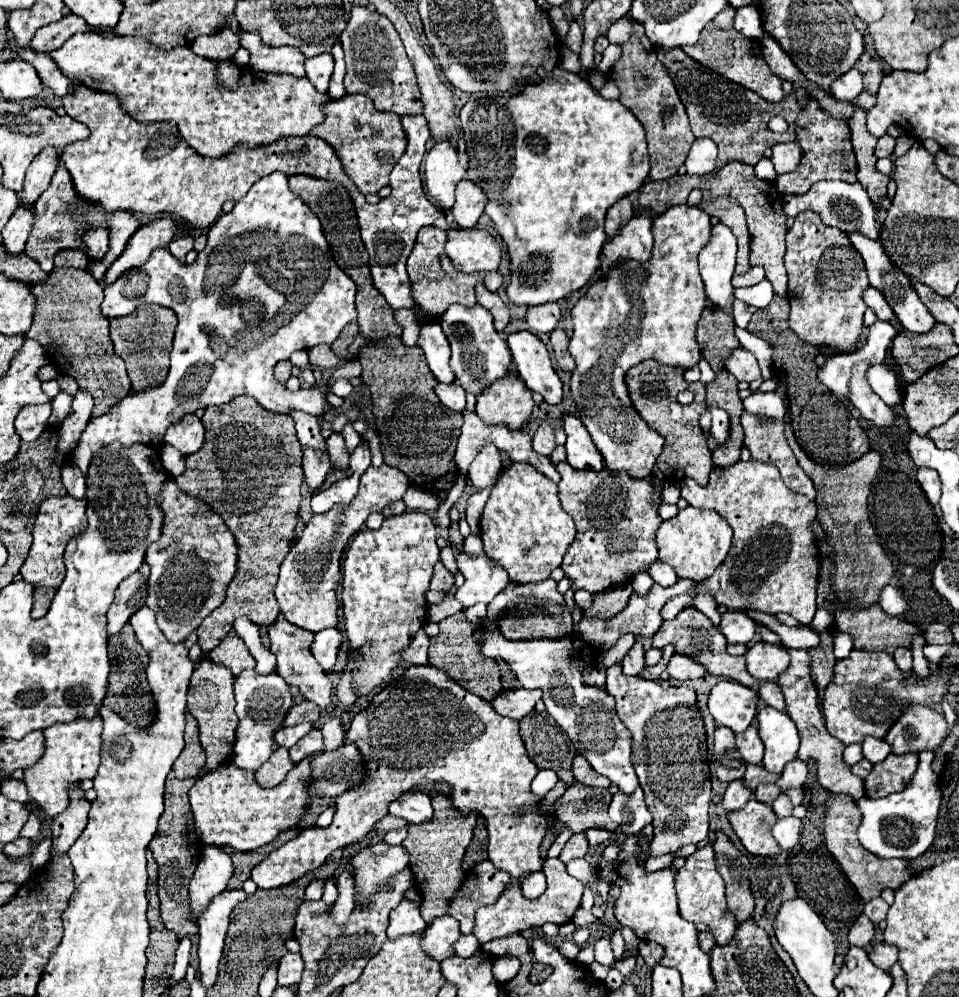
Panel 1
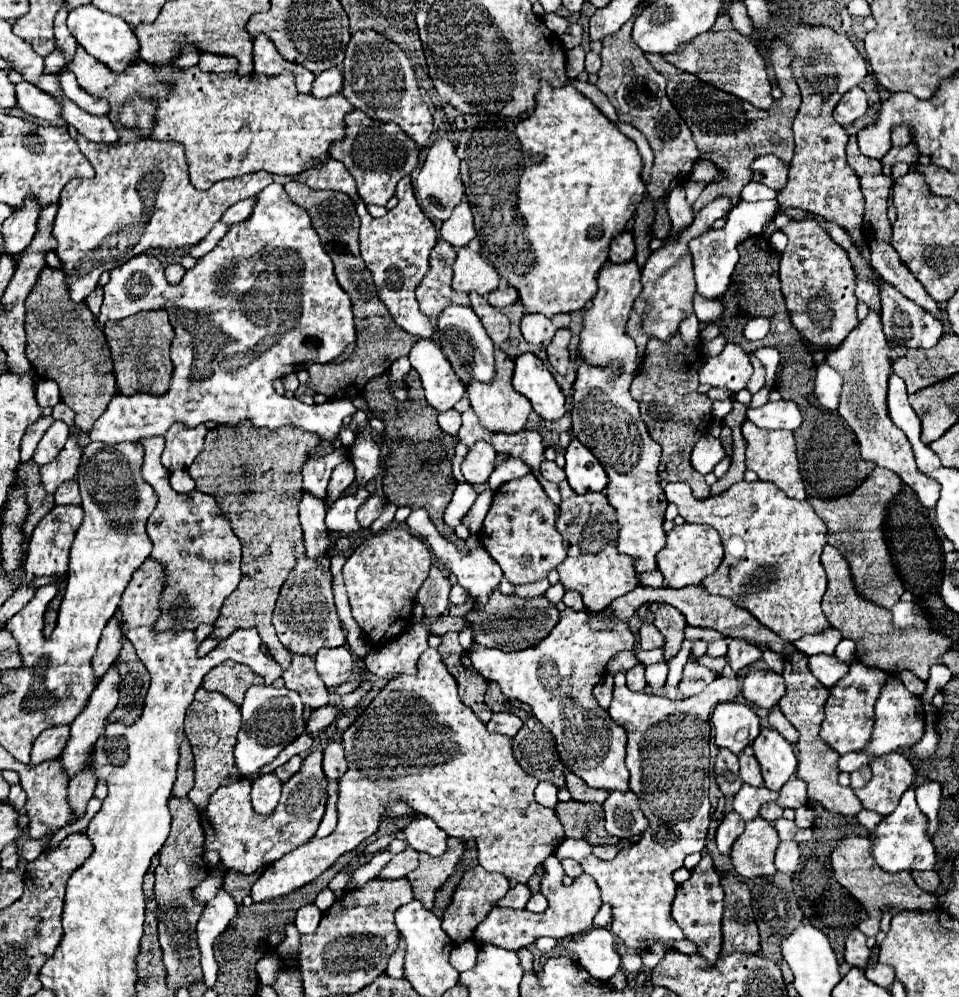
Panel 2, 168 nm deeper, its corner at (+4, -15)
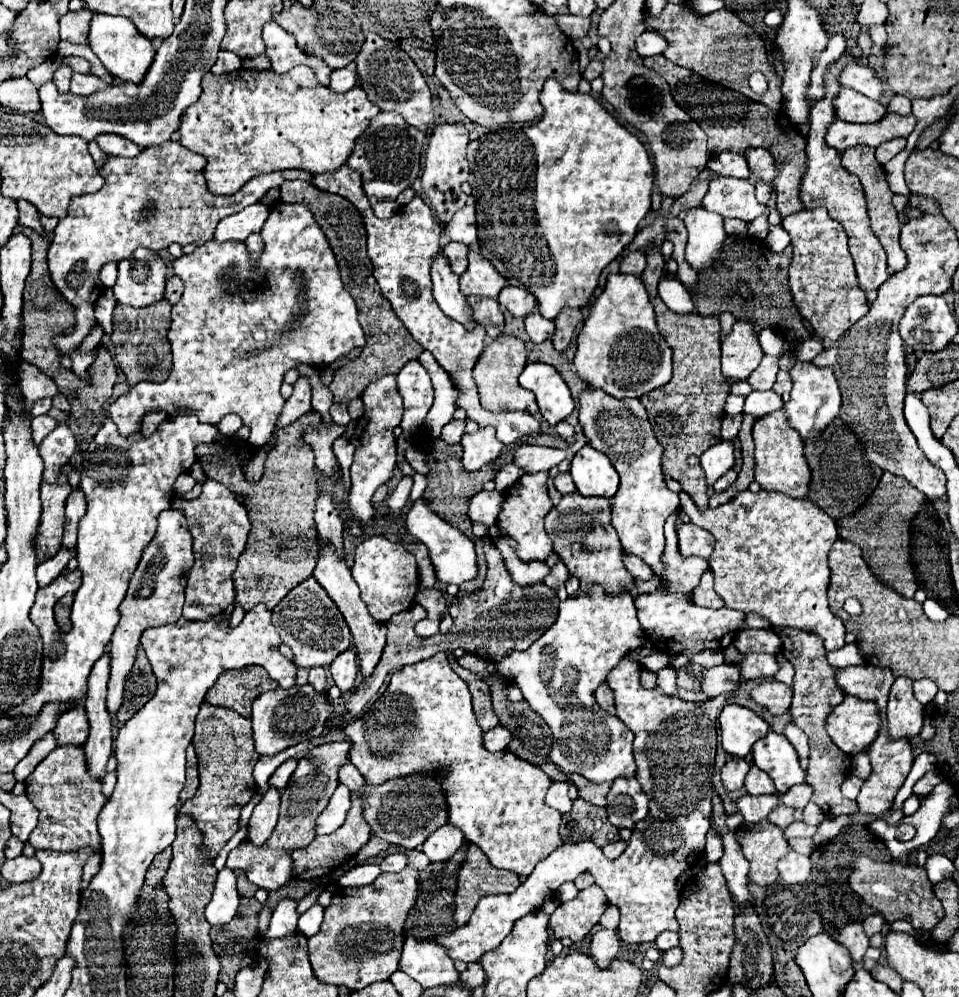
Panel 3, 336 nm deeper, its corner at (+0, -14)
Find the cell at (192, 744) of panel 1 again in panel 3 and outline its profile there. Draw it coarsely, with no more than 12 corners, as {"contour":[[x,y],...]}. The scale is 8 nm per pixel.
{"contour":[[188,747],[186,785],[180,799],[194,797],[198,789],[198,769],[194,747]]}

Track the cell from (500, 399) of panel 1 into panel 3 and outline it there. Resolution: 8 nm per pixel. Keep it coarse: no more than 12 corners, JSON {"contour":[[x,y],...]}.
{"contour":[[500,335],[490,341],[474,379],[488,411],[526,411],[520,387],[526,347]]}

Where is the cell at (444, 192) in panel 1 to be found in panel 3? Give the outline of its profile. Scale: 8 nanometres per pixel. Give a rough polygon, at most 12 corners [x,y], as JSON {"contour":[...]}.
{"contour":[[432,129],[422,187],[438,219],[466,205],[468,131]]}

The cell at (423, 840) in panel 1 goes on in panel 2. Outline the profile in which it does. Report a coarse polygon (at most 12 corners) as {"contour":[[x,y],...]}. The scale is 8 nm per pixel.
{"contour":[[448,838],[440,856],[420,852],[406,878],[414,898],[432,910],[438,888],[464,854],[462,838]]}

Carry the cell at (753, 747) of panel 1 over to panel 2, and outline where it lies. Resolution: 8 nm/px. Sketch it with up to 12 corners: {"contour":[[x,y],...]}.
{"contour":[[738,754],[740,776],[750,786],[762,786],[762,772],[754,754]]}

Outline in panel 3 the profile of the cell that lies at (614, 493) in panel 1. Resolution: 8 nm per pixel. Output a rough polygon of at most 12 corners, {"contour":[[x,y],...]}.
{"contour":[[564,495],[546,515],[580,587],[632,589],[608,499]]}

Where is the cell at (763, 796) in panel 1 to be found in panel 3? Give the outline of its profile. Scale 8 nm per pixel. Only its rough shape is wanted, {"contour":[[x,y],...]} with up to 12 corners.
{"contour":[[780,803],[768,815],[780,829],[794,821],[794,809]]}

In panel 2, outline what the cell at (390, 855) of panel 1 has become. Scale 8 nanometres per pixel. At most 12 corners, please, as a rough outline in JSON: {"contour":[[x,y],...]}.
{"contour":[[418,852],[396,854],[378,878],[404,878],[418,866]]}

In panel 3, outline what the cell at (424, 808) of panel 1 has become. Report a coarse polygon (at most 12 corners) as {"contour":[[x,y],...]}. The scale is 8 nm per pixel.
{"contour":[[450,823],[436,829],[422,851],[430,861],[448,861],[464,843]]}

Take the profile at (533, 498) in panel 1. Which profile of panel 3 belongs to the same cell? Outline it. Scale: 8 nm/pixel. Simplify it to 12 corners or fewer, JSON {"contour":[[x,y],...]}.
{"contour":[[548,471],[506,491],[500,527],[522,561],[552,551],[544,517],[552,509]]}

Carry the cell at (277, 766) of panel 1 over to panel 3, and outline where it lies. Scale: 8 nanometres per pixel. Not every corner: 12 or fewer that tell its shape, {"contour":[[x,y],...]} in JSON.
{"contour":[[270,787],[250,817],[248,841],[262,847],[272,835],[280,793]]}

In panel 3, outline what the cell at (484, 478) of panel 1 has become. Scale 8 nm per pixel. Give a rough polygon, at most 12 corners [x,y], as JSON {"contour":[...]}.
{"contour":[[494,427],[464,433],[462,463],[478,471],[502,449]]}

